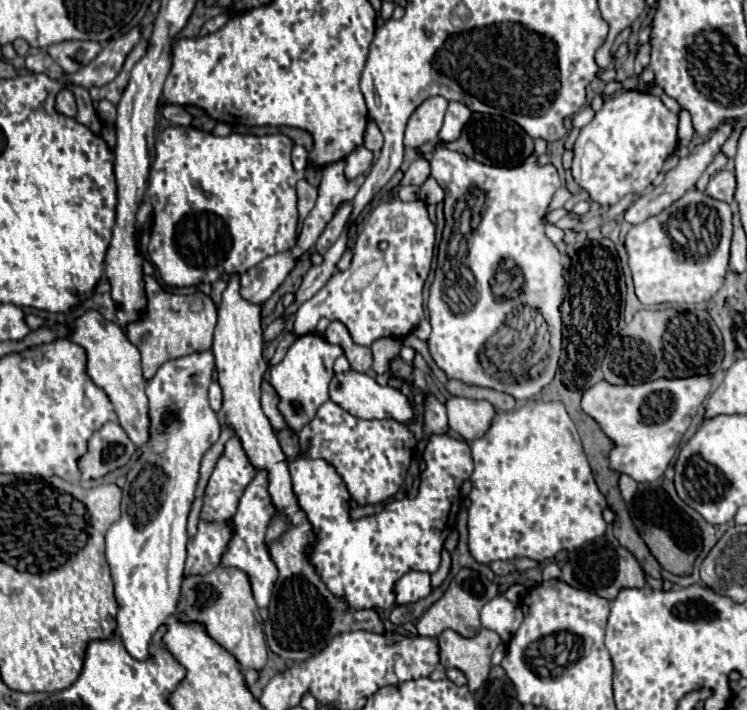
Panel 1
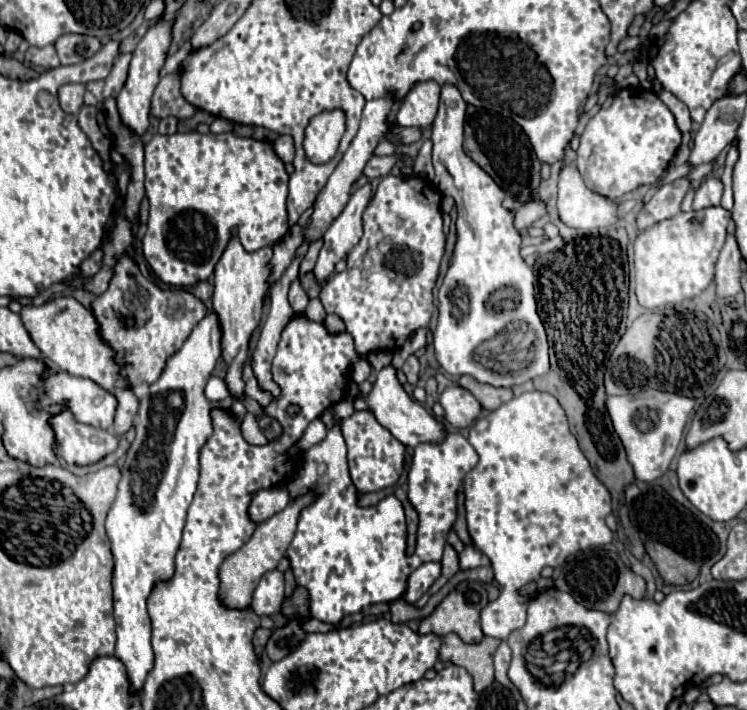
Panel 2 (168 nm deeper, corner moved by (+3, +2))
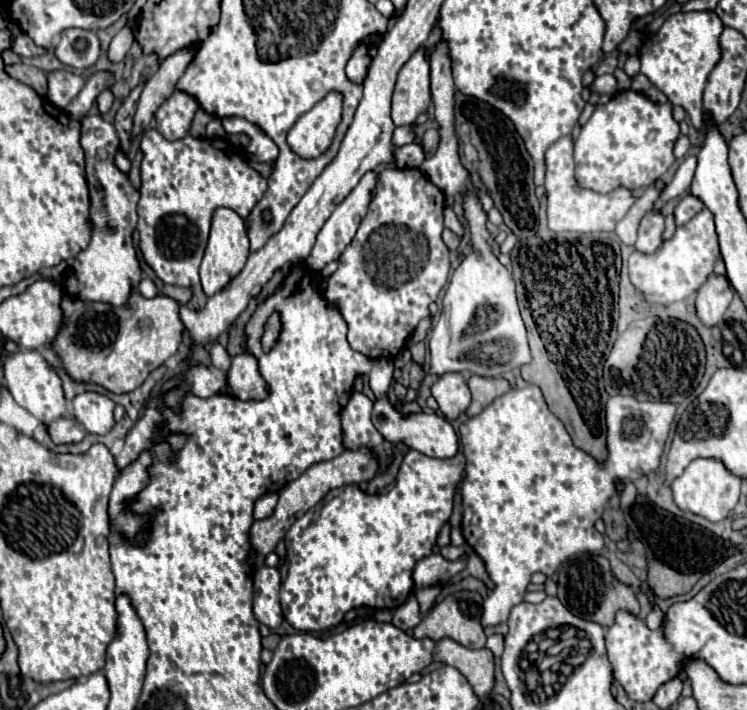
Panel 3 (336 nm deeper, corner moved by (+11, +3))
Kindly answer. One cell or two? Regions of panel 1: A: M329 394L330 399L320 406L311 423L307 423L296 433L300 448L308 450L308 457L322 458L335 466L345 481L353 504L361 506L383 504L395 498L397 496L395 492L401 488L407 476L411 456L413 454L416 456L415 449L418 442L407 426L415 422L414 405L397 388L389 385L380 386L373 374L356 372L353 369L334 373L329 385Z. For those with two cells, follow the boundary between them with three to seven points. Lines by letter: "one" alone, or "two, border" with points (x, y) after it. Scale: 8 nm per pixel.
A: two, border (329, 399), (352, 415), (362, 419), (390, 418), (406, 425)

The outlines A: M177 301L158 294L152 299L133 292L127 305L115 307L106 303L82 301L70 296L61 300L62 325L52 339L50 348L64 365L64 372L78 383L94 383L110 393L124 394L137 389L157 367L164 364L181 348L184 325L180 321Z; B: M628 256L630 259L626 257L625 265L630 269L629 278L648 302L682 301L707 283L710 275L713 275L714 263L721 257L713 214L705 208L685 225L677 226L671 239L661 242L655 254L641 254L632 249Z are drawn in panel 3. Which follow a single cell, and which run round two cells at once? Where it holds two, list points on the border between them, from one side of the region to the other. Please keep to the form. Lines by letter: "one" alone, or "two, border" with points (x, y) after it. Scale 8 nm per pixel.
A: one
B: one

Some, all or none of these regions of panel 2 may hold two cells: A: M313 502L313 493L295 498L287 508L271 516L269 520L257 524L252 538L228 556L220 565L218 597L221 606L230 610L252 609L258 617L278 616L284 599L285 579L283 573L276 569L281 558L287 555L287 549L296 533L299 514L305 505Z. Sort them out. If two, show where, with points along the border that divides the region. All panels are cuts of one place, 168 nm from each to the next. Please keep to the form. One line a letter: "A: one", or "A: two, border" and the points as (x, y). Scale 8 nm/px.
A: two, border (275, 569), (269, 569), (259, 579), (259, 582), (253, 589), (251, 608)

